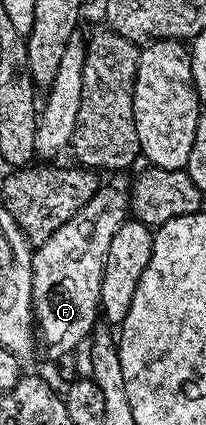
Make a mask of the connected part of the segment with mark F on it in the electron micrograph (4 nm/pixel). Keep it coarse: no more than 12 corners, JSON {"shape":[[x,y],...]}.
{"shape":[[129,180],[101,186],[32,253],[32,314],[48,355],[92,335]]}

